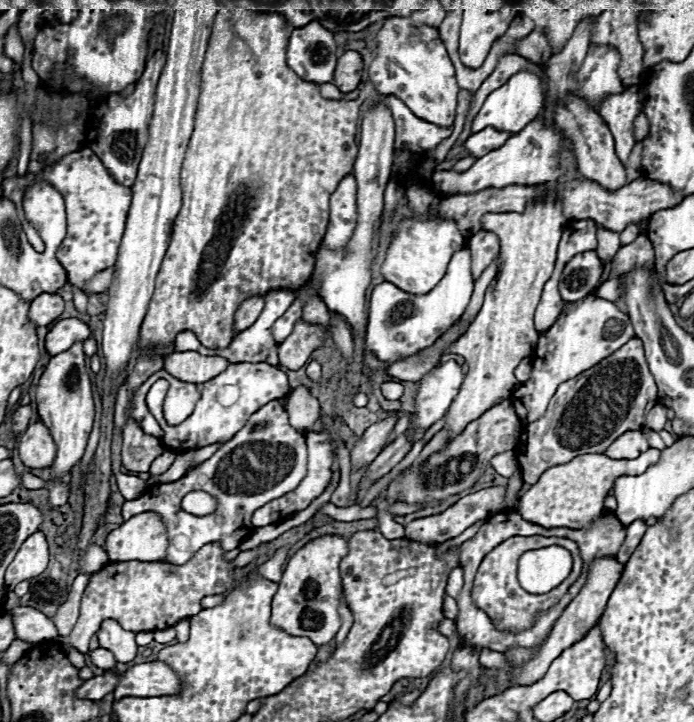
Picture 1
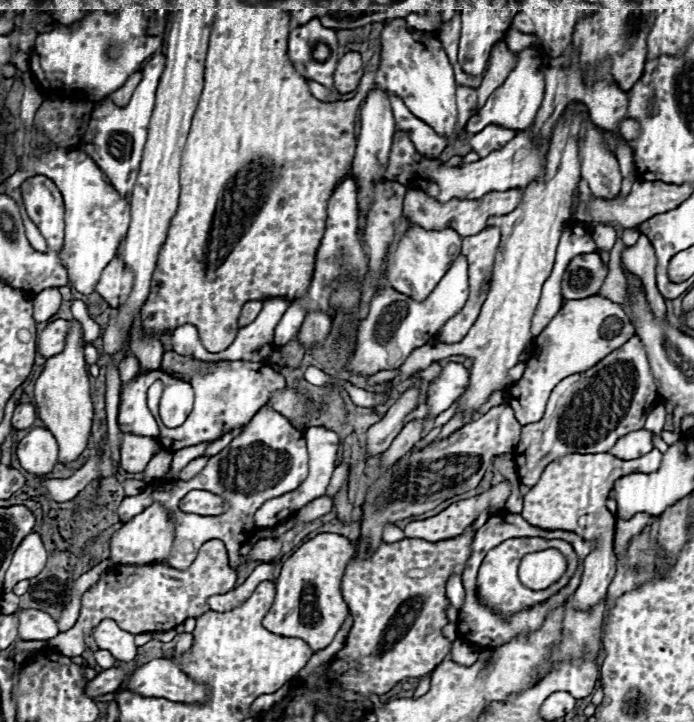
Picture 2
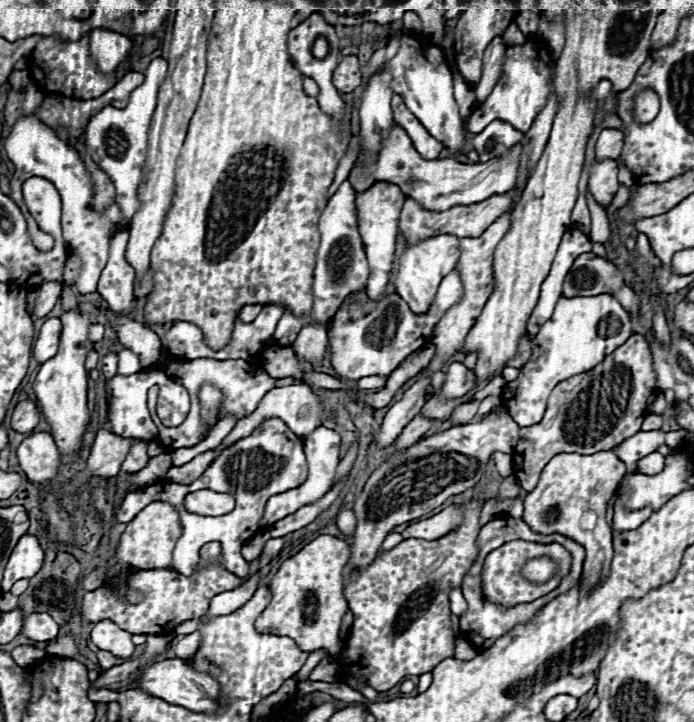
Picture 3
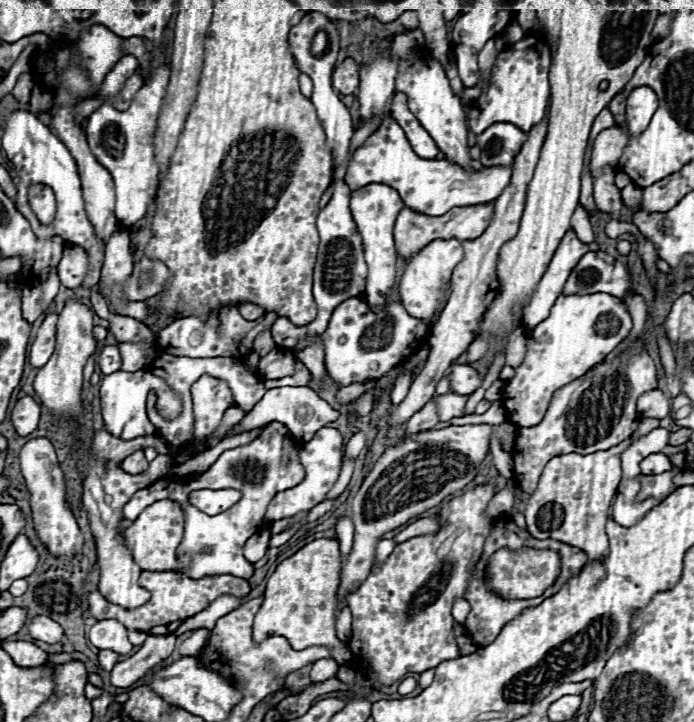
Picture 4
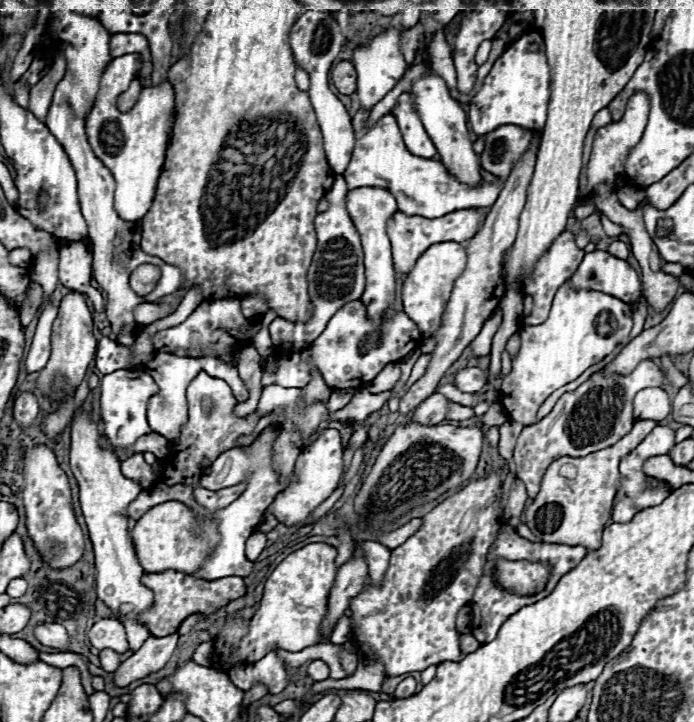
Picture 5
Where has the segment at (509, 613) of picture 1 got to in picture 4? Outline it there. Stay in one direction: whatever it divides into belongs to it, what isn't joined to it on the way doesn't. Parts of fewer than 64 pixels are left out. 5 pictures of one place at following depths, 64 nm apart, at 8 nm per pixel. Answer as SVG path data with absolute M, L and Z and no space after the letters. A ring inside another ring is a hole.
M526 548L526 552L498 550L486 568L486 584L490 584L490 592L498 592L498 596L506 596L508 600L524 600L544 594L544 590L552 586L558 574L560 564L556 552L534 552L530 548Z

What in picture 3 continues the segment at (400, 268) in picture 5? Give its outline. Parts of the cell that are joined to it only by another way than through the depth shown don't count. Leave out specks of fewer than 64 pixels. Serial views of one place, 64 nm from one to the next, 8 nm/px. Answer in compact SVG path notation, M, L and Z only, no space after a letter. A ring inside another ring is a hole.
M508 194L492 196L490 200L484 200L482 204L454 206L446 212L426 212L420 204L414 204L414 200L406 200L400 220L398 220L398 230L400 230L404 244L418 244L426 238L440 236L440 234L452 234L458 238L474 238L474 236L480 236L502 212L510 210L510 206L512 206L512 196L508 196Z

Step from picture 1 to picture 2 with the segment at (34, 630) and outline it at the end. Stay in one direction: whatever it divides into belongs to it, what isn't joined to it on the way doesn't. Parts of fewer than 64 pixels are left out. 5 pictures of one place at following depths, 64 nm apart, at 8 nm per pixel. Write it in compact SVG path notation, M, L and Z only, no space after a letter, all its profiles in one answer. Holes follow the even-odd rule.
M18 610L18 634L22 640L50 640L60 634L56 620L42 610Z

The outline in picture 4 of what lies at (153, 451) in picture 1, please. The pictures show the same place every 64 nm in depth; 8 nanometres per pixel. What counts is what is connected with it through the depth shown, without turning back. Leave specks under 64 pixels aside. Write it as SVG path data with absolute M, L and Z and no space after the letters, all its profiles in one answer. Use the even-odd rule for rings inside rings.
M138 450L138 452L134 452L132 456L124 458L122 464L120 464L120 468L122 468L124 472L128 472L128 474L144 474L144 472L148 470L148 462L146 462L146 458L144 458L144 452Z

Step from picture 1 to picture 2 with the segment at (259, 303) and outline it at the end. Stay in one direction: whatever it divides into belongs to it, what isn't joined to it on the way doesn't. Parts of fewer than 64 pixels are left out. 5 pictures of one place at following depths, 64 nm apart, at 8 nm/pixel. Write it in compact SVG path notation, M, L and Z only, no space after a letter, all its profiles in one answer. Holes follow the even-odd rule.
M256 300L256 302L246 302L246 304L244 304L244 308L242 308L242 314L240 314L238 324L240 324L240 326L250 324L250 322L258 316L258 312L260 312L260 310L262 310L262 302L260 302L260 300Z

